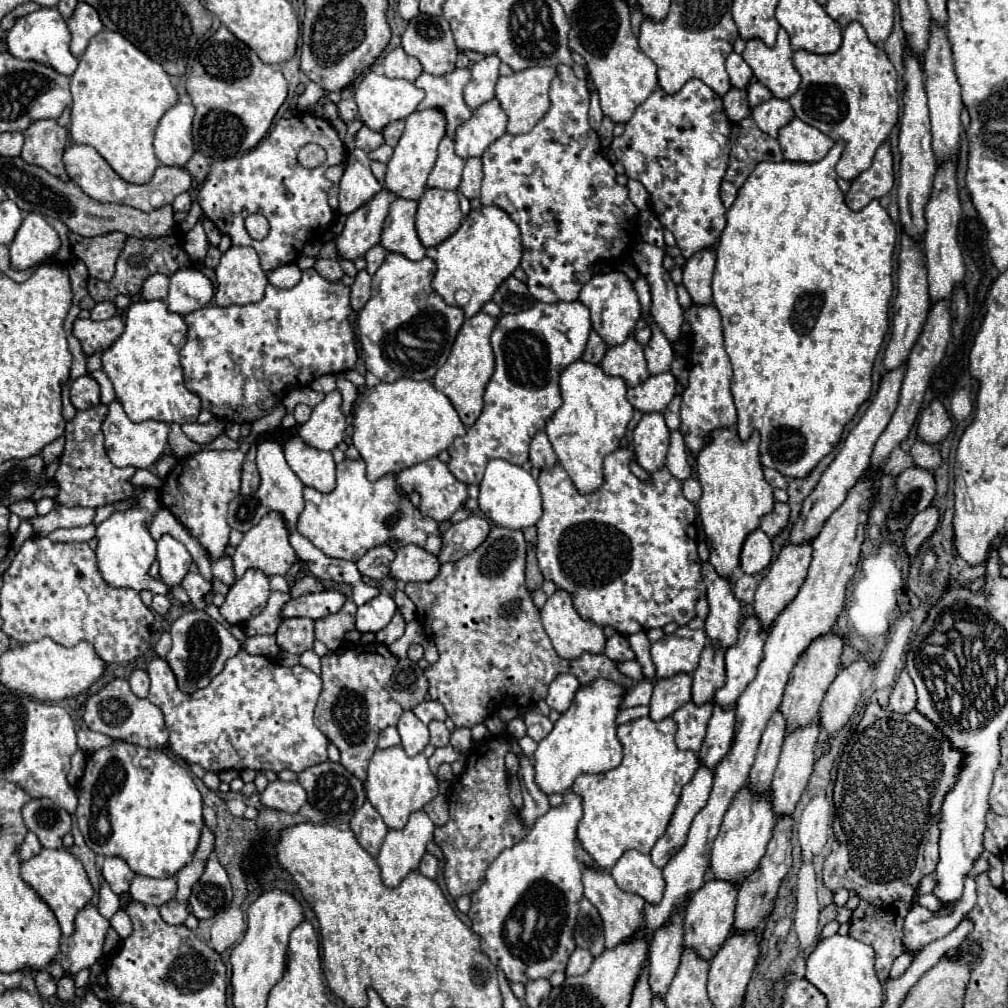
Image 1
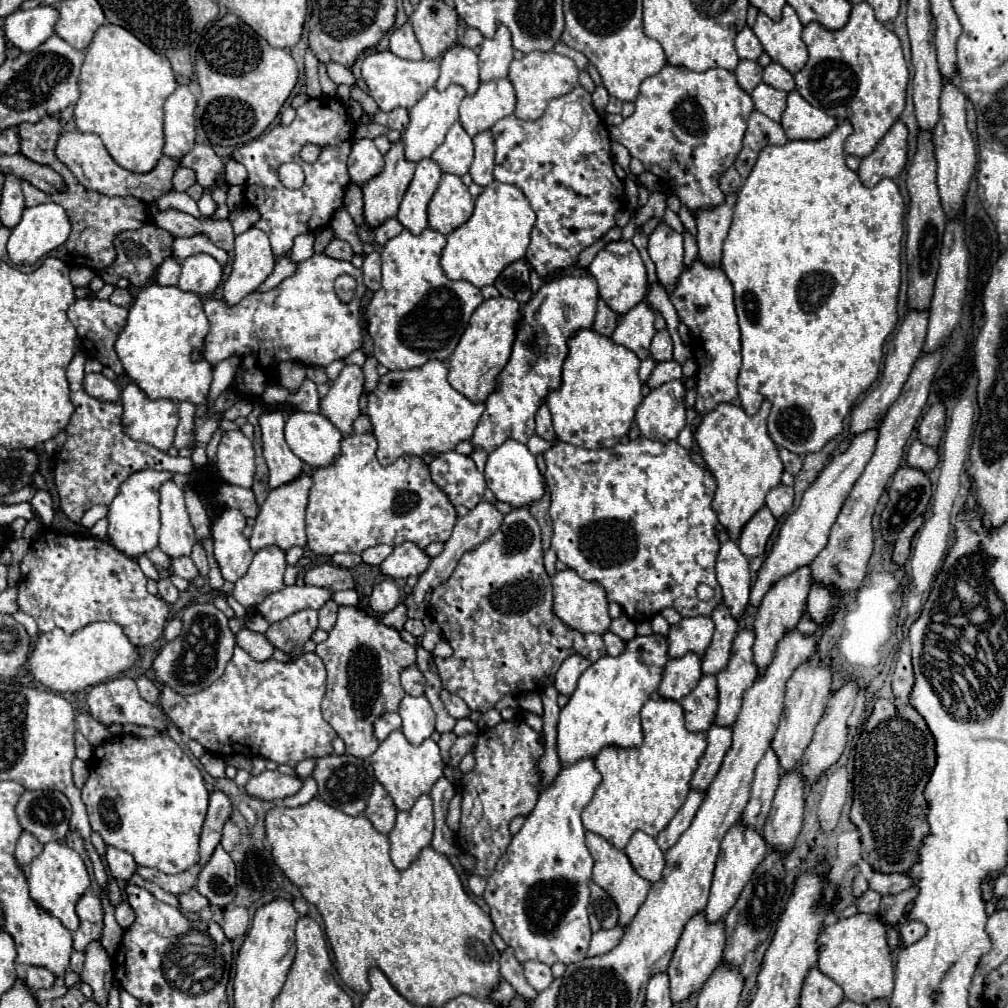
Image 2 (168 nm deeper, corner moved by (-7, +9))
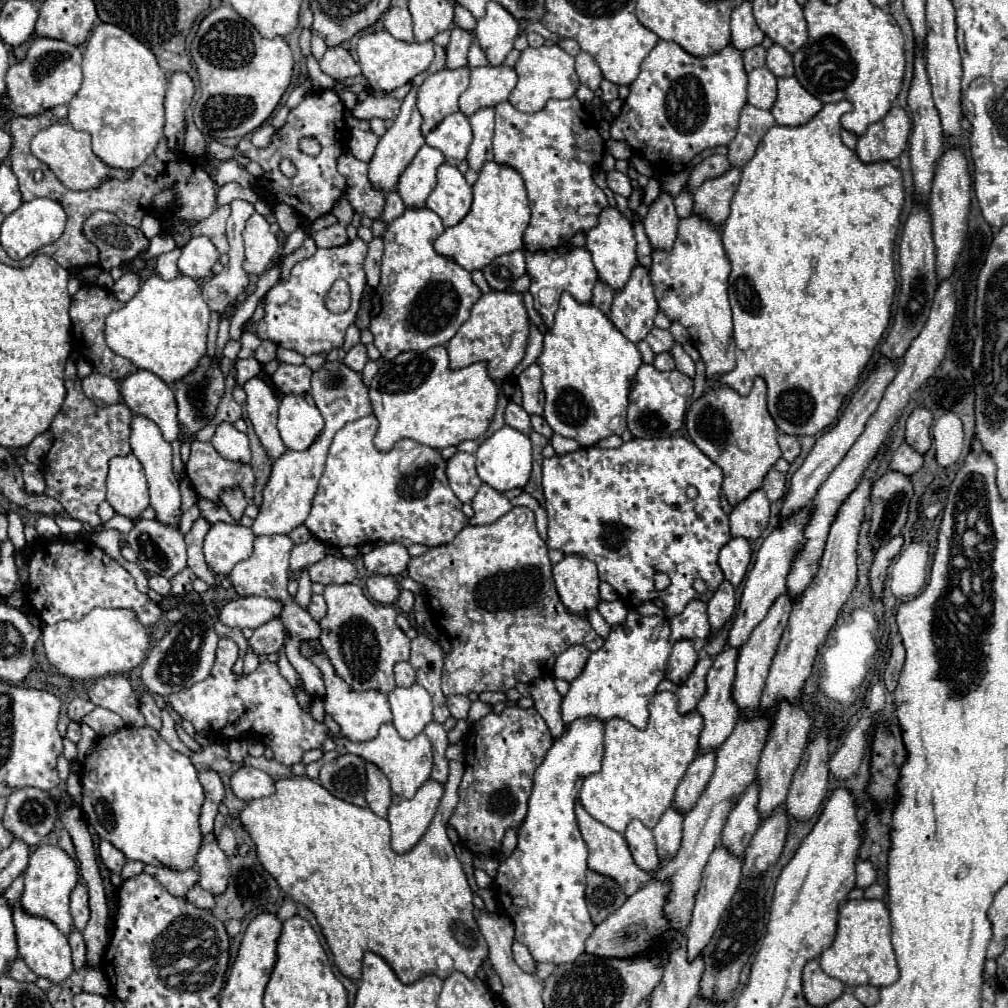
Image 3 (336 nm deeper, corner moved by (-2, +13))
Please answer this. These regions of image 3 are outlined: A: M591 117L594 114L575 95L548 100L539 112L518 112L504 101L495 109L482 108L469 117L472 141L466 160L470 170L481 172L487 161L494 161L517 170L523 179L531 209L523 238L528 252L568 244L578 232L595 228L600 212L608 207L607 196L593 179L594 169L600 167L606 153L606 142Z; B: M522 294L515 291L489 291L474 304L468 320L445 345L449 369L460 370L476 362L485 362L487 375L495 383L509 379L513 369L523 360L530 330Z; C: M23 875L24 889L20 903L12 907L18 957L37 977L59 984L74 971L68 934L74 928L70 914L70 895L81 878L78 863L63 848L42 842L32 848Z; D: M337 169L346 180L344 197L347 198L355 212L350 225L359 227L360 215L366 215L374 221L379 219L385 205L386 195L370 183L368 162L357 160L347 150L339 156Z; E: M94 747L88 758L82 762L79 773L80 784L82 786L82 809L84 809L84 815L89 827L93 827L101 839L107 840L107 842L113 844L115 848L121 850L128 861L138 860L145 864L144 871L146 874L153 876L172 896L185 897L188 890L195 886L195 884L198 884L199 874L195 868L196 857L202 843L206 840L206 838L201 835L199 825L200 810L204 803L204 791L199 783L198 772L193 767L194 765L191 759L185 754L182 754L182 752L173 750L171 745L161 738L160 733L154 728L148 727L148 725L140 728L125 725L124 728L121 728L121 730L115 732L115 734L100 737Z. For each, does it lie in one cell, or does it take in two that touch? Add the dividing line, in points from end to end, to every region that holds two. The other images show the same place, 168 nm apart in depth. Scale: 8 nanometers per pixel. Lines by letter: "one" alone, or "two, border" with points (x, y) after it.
A: two, border (494, 109), (493, 134), (491, 138), (491, 151), (494, 160)
B: one
C: two, border (18, 904), (33, 915), (46, 917), (67, 935)
D: one
E: two, border (145, 865), (163, 865), (179, 870), (190, 867), (194, 868)

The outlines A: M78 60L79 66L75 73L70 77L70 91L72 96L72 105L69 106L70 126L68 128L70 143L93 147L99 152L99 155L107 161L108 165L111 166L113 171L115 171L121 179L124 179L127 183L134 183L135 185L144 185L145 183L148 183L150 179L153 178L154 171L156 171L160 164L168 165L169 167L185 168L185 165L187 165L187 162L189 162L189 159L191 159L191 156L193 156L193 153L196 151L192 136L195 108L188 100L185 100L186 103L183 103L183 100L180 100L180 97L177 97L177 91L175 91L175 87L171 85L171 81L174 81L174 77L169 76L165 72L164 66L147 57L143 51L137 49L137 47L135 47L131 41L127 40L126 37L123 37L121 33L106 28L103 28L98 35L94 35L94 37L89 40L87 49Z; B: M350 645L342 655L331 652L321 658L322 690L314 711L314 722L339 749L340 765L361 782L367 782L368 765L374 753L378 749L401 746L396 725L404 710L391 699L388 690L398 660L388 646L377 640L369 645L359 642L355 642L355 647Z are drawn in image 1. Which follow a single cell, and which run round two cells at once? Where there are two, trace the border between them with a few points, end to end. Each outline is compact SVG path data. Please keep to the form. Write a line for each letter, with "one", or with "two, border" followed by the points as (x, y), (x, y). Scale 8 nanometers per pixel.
A: two, border (180, 100), (156, 124), (152, 144), (154, 155), (160, 163)
B: two, border (395, 726), (390, 725), (379, 734), (376, 743), (378, 748)

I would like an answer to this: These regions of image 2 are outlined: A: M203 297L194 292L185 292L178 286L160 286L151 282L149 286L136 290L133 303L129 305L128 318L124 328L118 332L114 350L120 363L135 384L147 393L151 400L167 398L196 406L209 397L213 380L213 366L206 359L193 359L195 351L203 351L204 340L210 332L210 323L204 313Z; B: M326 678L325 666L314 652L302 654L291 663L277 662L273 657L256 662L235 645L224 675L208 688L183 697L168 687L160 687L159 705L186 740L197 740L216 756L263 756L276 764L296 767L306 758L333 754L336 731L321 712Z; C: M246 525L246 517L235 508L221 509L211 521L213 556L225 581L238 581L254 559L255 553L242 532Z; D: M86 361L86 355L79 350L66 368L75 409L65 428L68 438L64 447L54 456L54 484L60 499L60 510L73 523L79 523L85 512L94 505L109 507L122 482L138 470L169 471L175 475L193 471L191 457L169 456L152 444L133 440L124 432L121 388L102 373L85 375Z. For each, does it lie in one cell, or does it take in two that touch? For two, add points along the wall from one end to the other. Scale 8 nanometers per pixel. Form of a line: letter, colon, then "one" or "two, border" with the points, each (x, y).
A: one
B: one
C: one
D: two, border (85, 375), (82, 386), (90, 395), (102, 401), (119, 402)

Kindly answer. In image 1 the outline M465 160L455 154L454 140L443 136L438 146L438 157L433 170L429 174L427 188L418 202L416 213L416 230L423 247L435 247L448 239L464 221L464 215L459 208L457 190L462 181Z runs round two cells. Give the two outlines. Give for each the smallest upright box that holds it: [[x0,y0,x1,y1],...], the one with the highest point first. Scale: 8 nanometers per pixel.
[[427,136,465,192],[416,188,464,247]]

